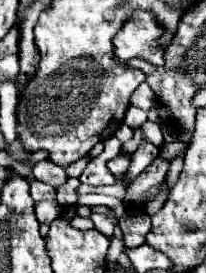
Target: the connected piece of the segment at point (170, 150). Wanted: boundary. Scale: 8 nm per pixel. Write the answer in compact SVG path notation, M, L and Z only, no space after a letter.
M174 141L174 143L168 143L168 145L162 147L162 155L164 155L168 161L172 161L180 151L186 151L186 145L180 143L180 141Z

